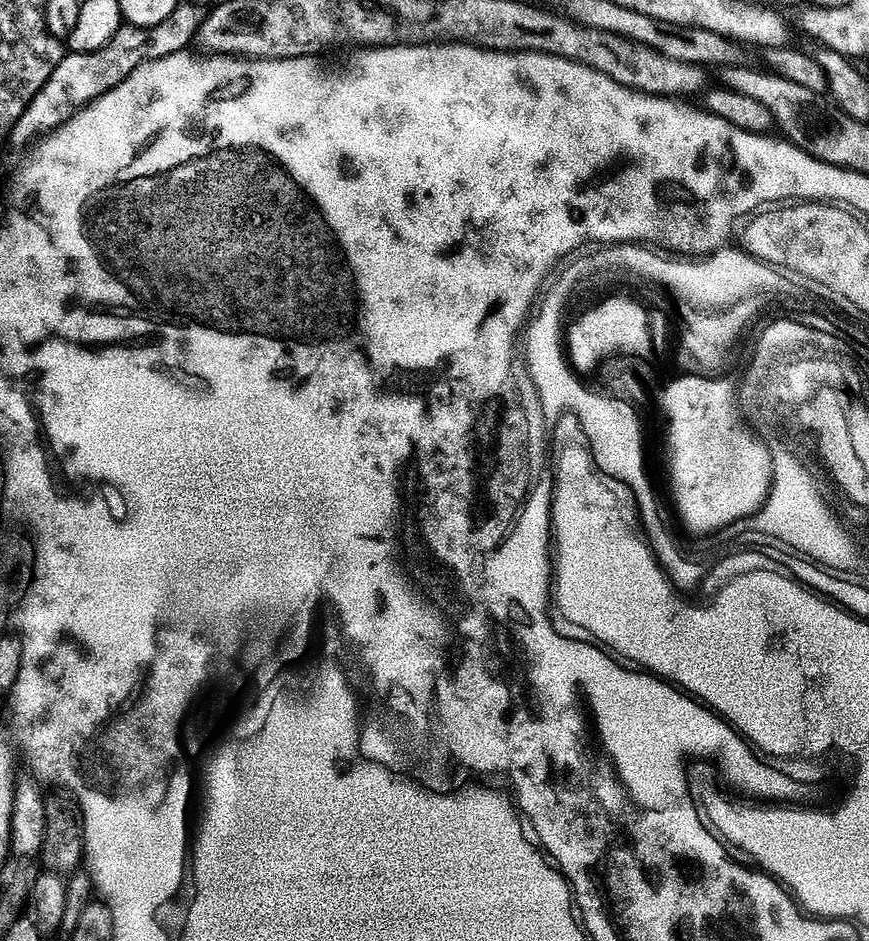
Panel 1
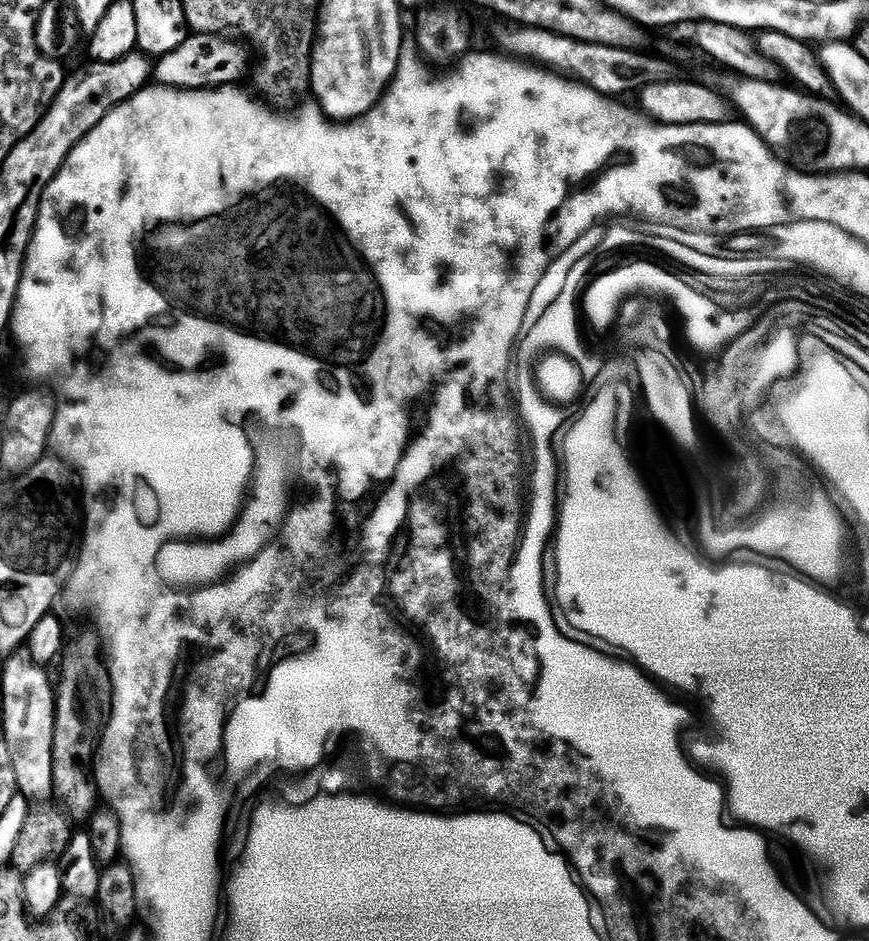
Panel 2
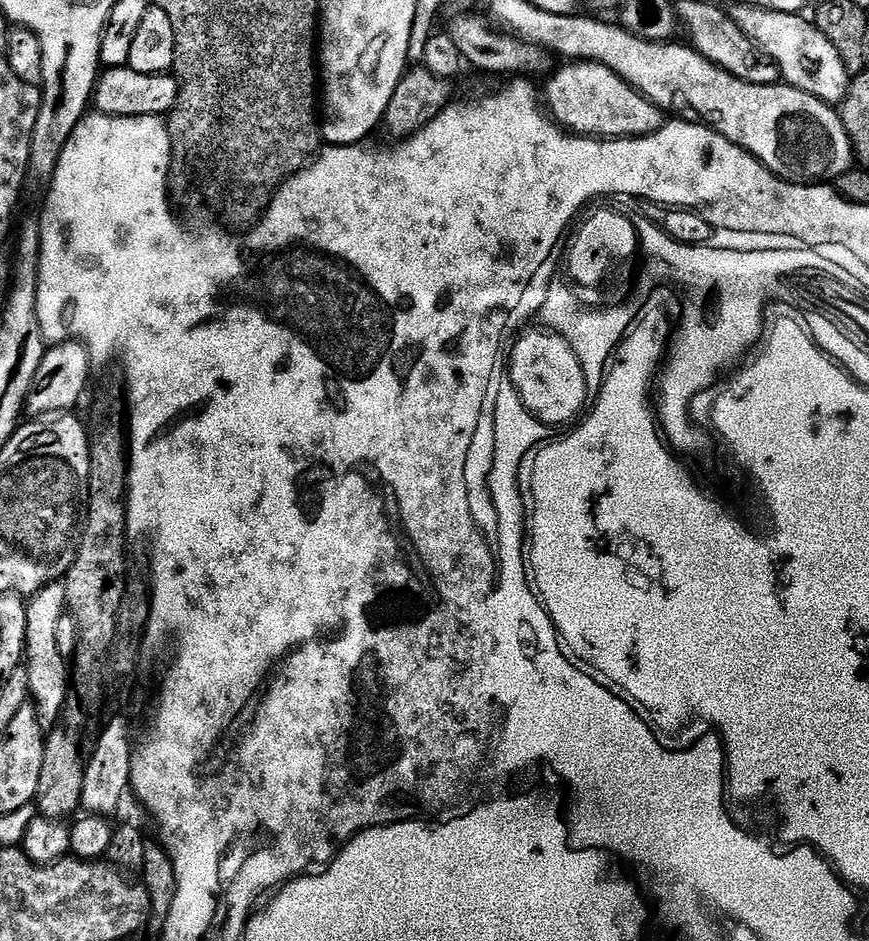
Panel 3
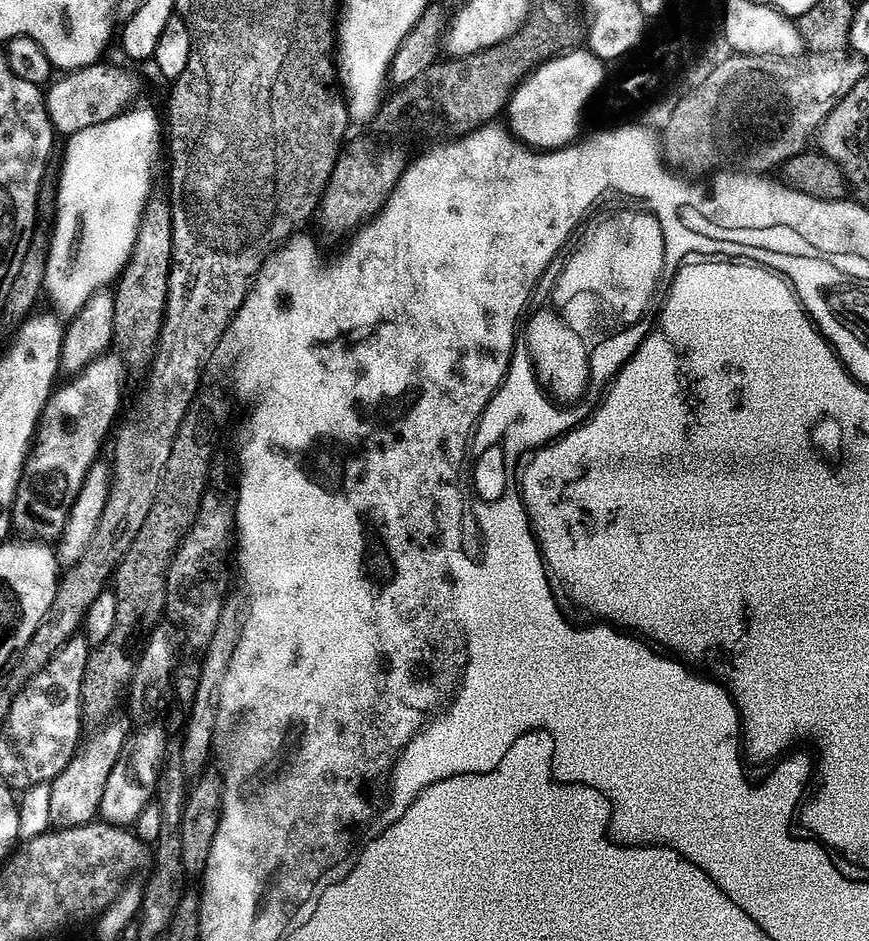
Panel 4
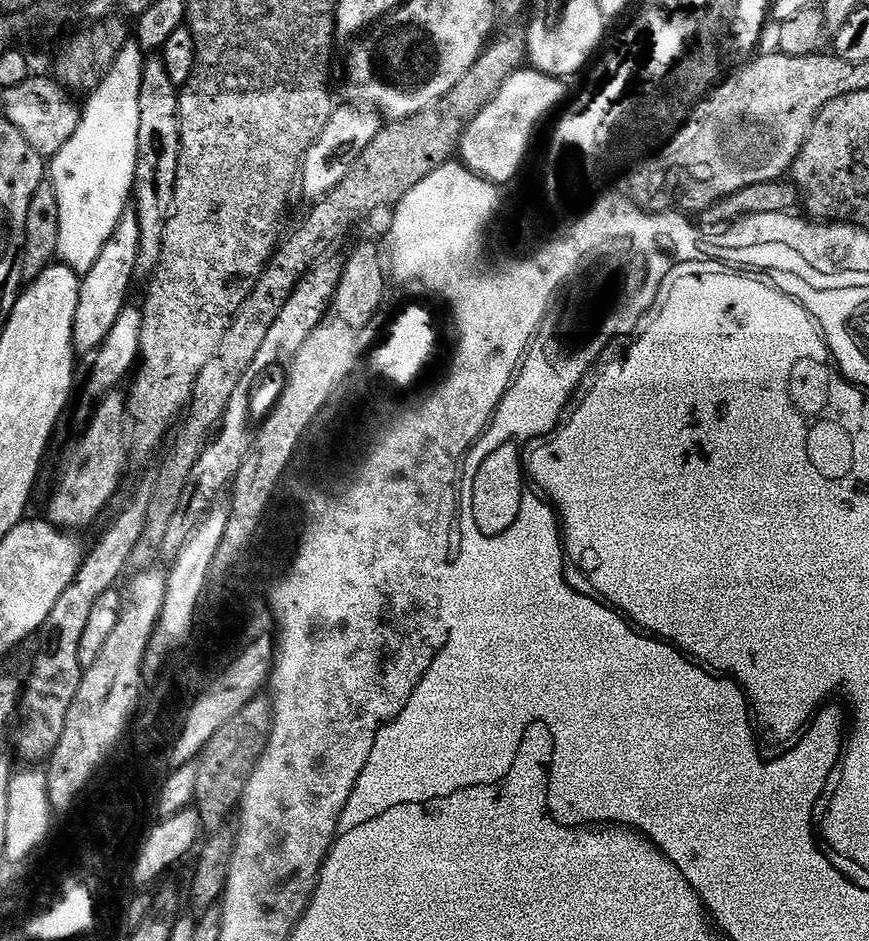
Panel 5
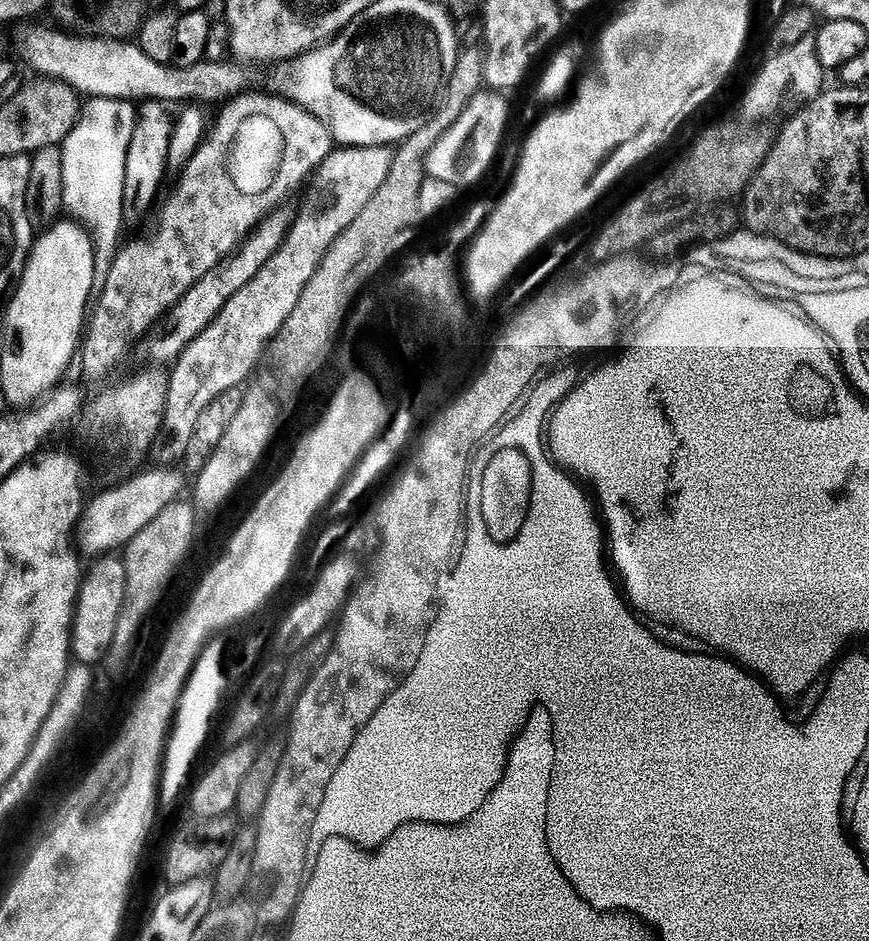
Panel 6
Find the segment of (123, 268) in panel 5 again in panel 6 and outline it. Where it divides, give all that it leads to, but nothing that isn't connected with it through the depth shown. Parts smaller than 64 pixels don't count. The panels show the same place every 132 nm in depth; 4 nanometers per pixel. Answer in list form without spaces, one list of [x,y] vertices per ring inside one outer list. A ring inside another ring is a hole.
[[[145,101],[137,111],[137,122],[134,134],[131,135],[130,149],[126,151],[126,181],[123,186],[123,212],[124,219],[132,225],[142,219],[144,212],[152,208],[156,195],[160,192],[160,183],[167,177],[167,159],[169,158],[169,142],[172,136],[172,116],[166,112],[167,107],[159,101]]]

